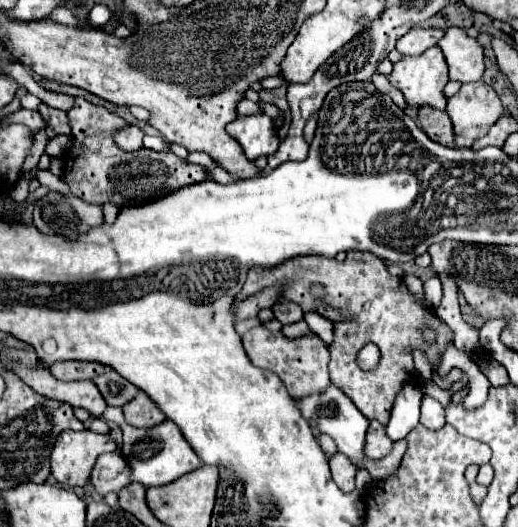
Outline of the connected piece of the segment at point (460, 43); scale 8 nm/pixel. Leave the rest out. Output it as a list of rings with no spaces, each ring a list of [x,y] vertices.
[[[448,28],[444,38],[438,42],[450,68],[450,80],[478,82],[484,74],[484,52],[482,46],[464,34],[462,28]]]

